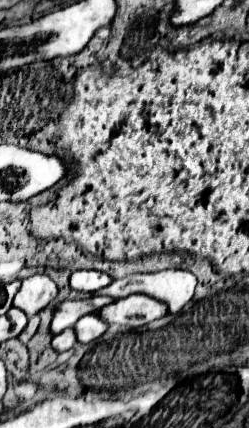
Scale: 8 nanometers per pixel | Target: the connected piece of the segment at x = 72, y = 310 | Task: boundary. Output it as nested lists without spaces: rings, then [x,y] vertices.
[[[88,297],[88,299],[80,299],[80,301],[64,301],[56,307],[54,311],[54,319],[52,319],[52,335],[62,333],[66,327],[74,327],[74,323],[90,313],[98,313],[102,307],[106,307],[108,303],[114,303],[116,299],[112,297]]]

